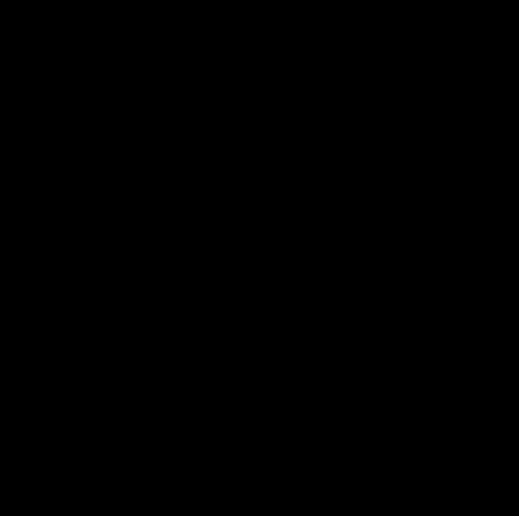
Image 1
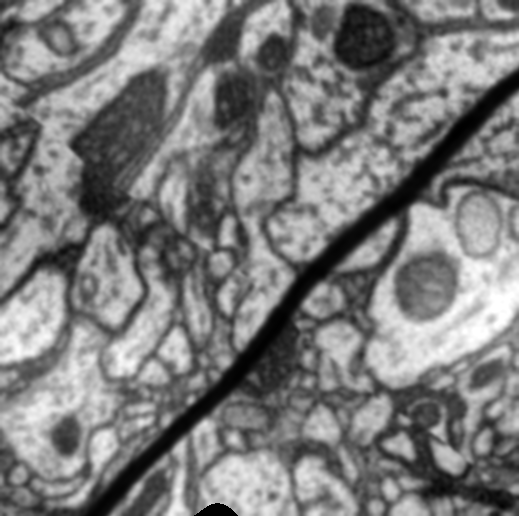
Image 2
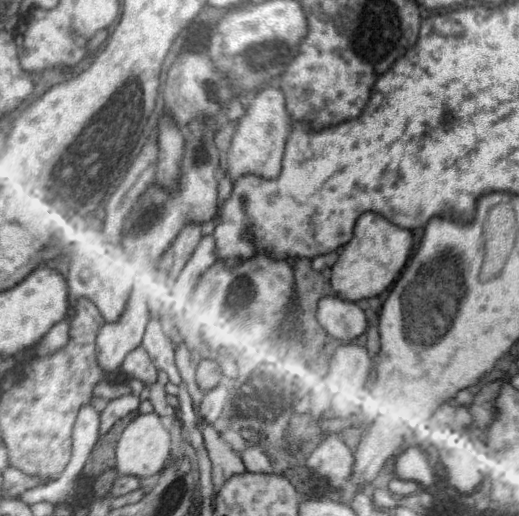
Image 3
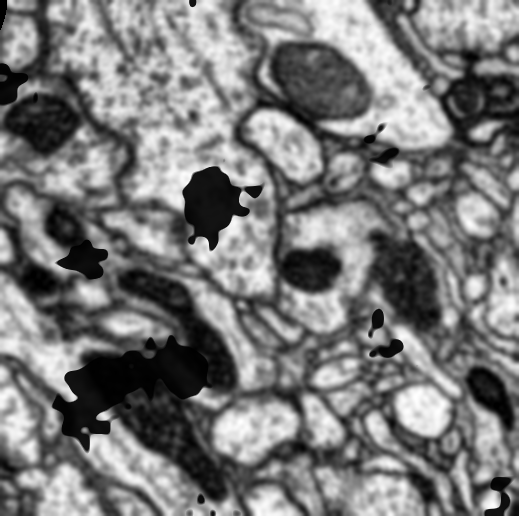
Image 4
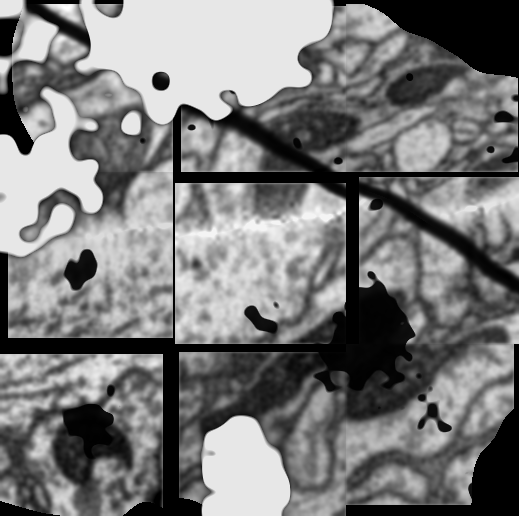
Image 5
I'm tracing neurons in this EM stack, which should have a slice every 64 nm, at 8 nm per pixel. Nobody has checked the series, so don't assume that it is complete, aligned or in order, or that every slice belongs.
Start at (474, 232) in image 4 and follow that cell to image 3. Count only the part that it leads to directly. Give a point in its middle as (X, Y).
(333, 461)

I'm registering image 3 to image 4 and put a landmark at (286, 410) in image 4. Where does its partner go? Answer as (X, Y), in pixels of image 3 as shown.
(125, 307)

